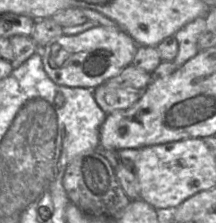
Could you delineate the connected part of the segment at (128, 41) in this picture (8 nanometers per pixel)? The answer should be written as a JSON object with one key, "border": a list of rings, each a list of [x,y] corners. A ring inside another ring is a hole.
{"border":[[[97,26],[77,35],[62,35],[45,46],[39,46],[36,53],[41,55],[44,70],[54,83],[67,87],[83,87],[93,90],[131,65],[137,48],[138,44],[123,29]]]}

